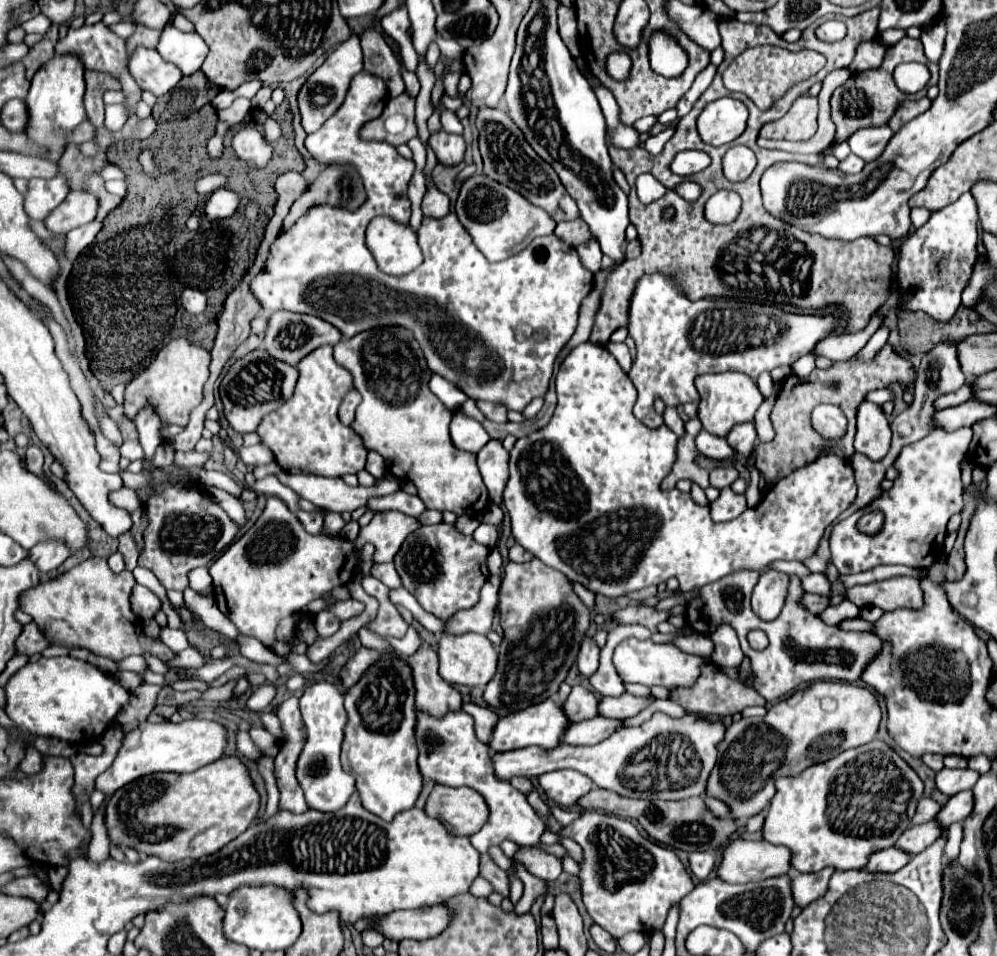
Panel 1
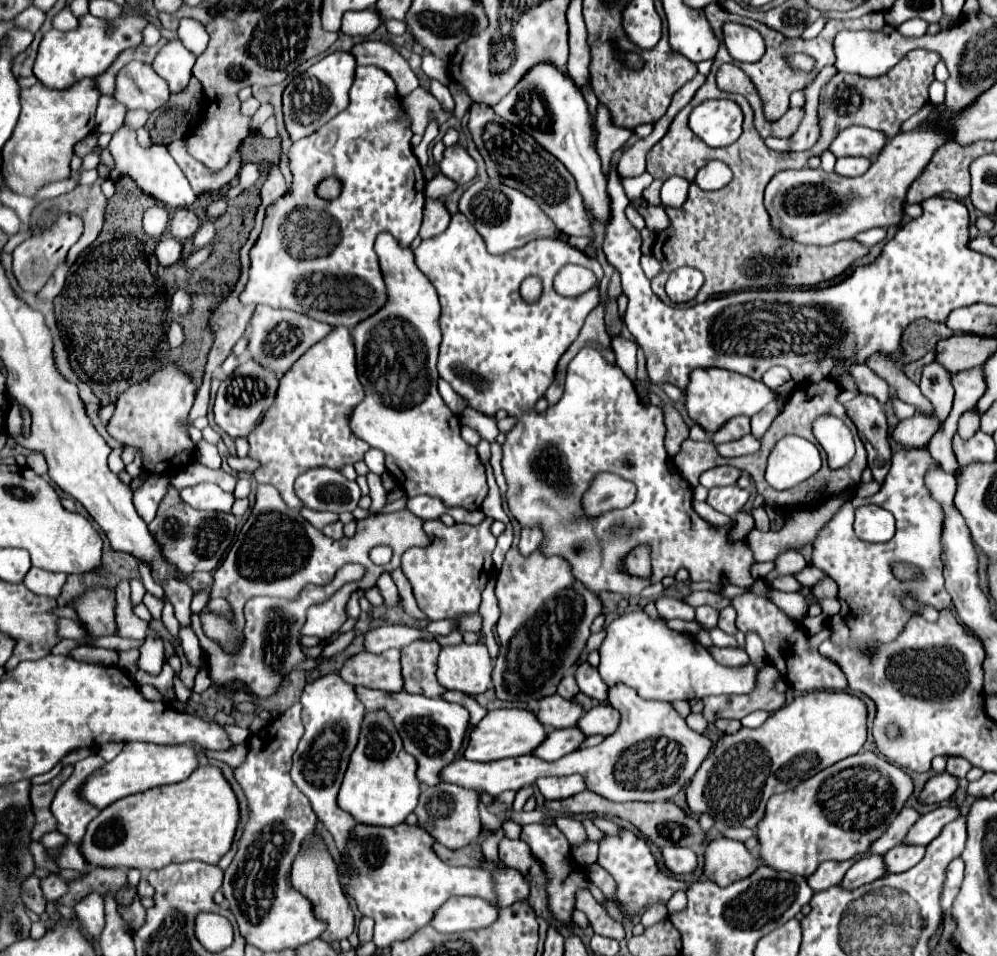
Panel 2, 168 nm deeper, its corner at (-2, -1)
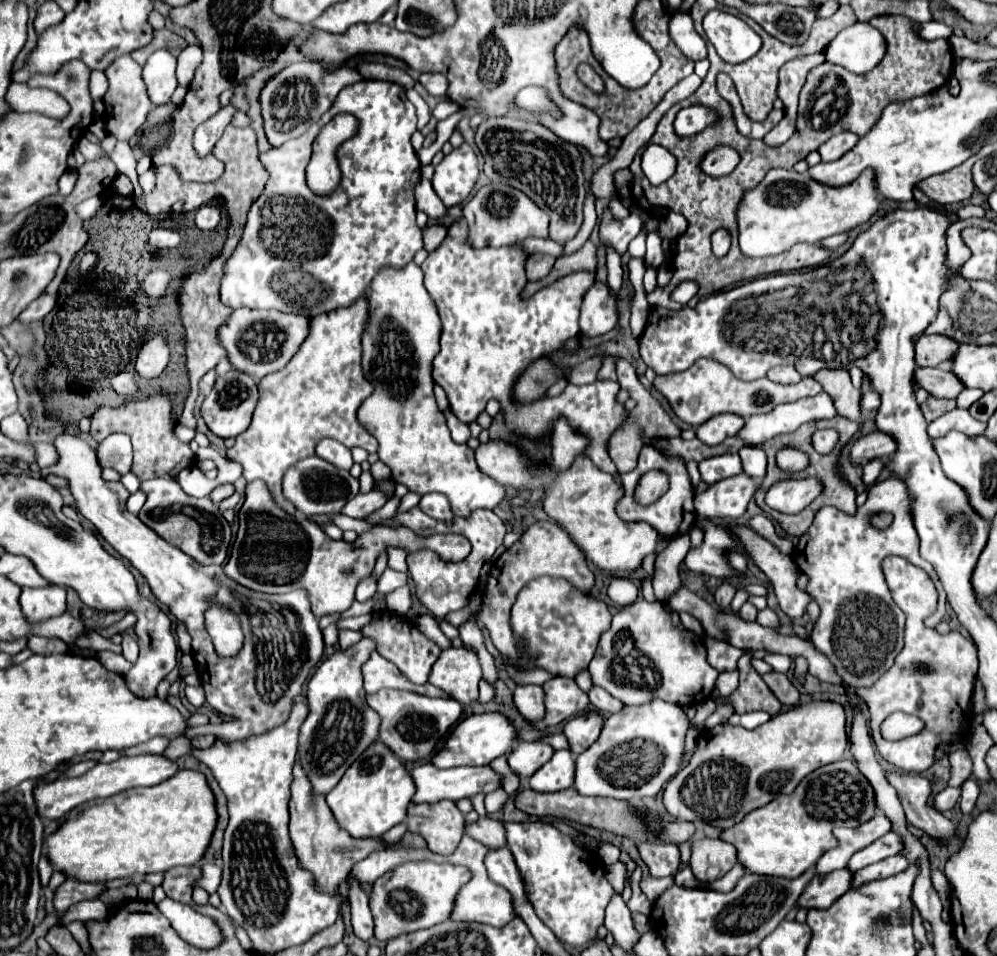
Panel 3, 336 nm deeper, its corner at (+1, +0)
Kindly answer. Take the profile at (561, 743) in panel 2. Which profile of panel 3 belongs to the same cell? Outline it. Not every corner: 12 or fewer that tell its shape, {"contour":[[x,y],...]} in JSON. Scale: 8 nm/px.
{"contour":[[521,742],[507,764],[519,778],[529,778],[553,756],[541,742]]}

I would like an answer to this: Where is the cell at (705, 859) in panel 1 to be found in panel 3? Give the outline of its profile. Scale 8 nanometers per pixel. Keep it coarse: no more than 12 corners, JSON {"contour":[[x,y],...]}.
{"contour":[[635,842],[651,876],[677,870],[681,858],[675,844]]}

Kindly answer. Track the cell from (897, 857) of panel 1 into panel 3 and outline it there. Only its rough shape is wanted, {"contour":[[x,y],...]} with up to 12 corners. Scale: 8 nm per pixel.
{"contour":[[845,868],[815,874],[797,906],[829,908],[851,888]]}

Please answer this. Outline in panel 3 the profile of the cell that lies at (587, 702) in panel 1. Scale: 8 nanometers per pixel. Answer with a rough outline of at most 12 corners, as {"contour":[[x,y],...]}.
{"contour":[[517,686],[513,702],[527,720],[543,718],[543,688]]}

